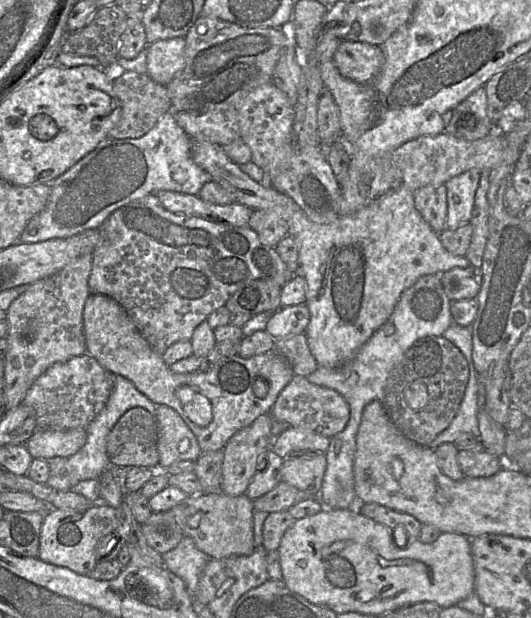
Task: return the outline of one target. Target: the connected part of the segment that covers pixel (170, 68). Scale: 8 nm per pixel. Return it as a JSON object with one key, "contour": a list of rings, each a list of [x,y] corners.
{"contour":[[[184,37],[158,40],[147,44],[147,74],[166,86],[185,66]]]}

